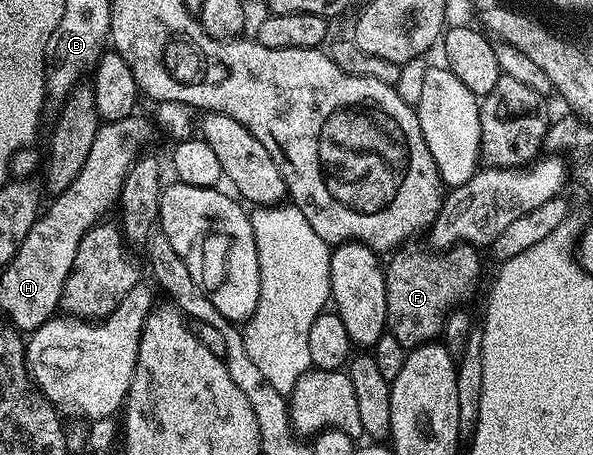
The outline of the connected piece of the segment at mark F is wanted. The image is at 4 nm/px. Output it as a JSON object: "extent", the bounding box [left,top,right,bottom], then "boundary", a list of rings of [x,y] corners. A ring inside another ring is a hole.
{"extent":[384,245,482,348],"boundary":[[[471,245],[454,246],[450,250],[417,254],[403,249],[384,266],[386,276],[386,328],[407,348],[425,346],[446,329],[446,318],[450,311],[467,305],[466,301],[478,290],[478,277],[482,274],[479,251]]]}

